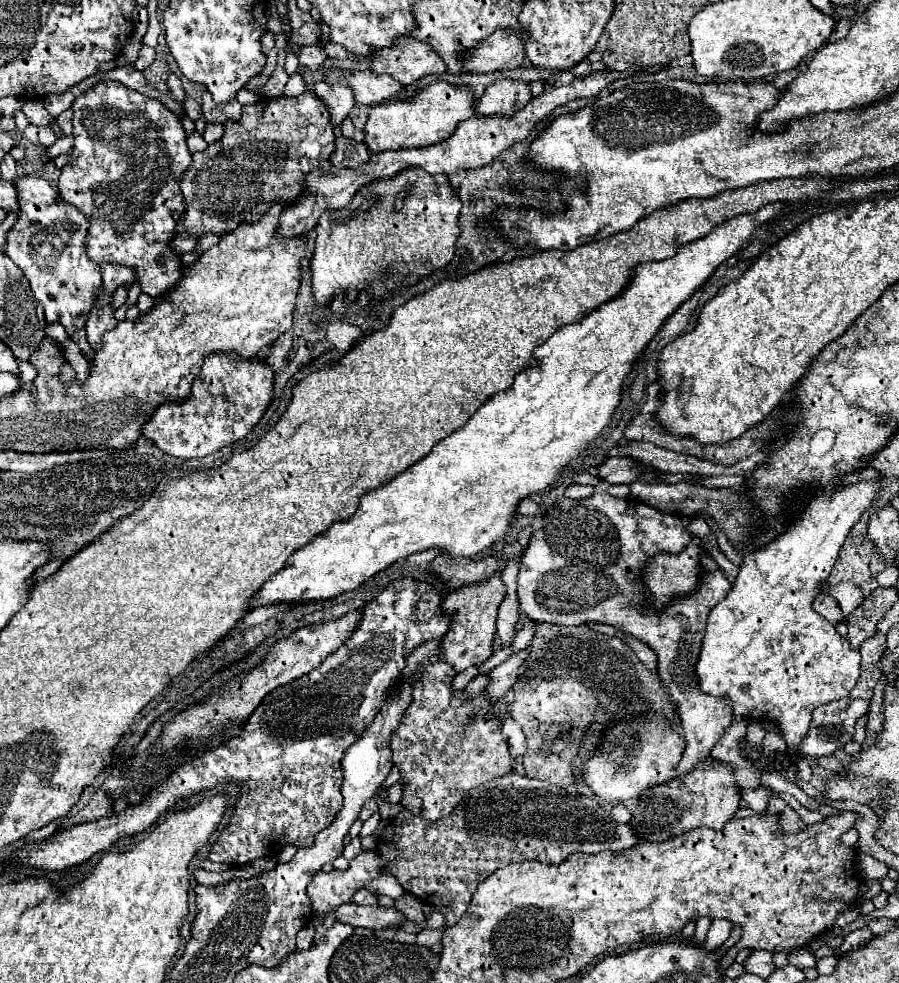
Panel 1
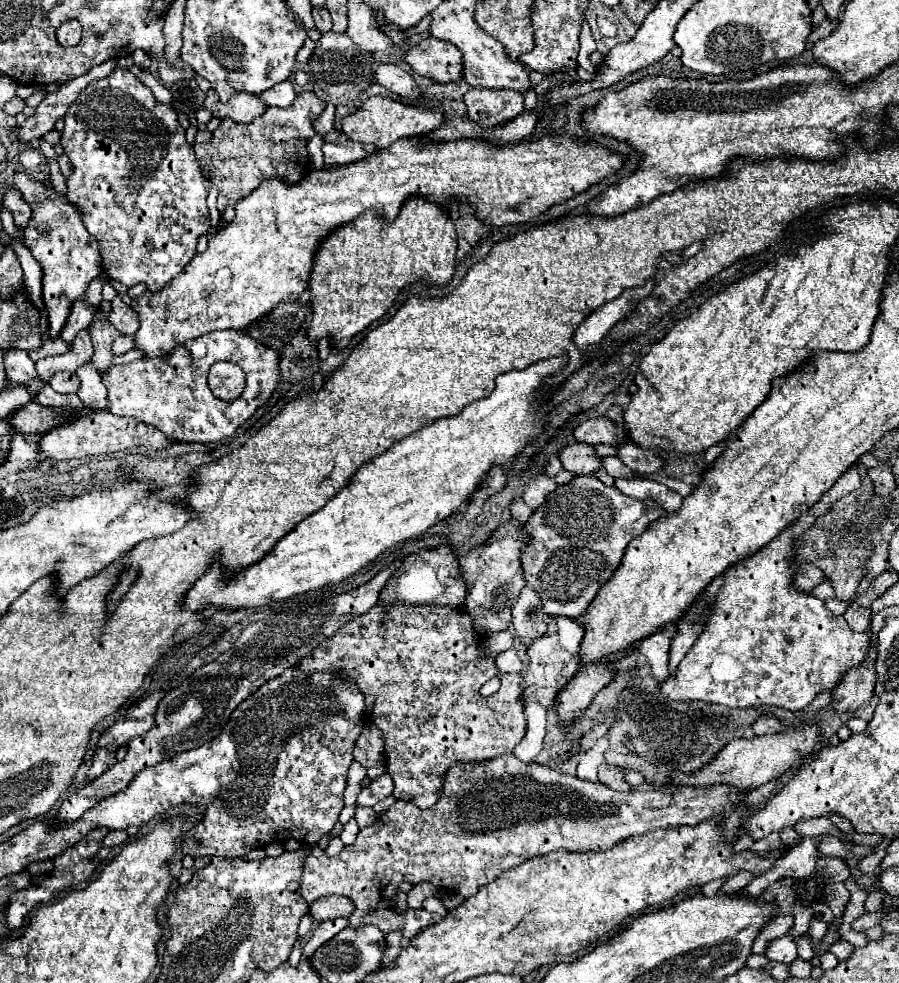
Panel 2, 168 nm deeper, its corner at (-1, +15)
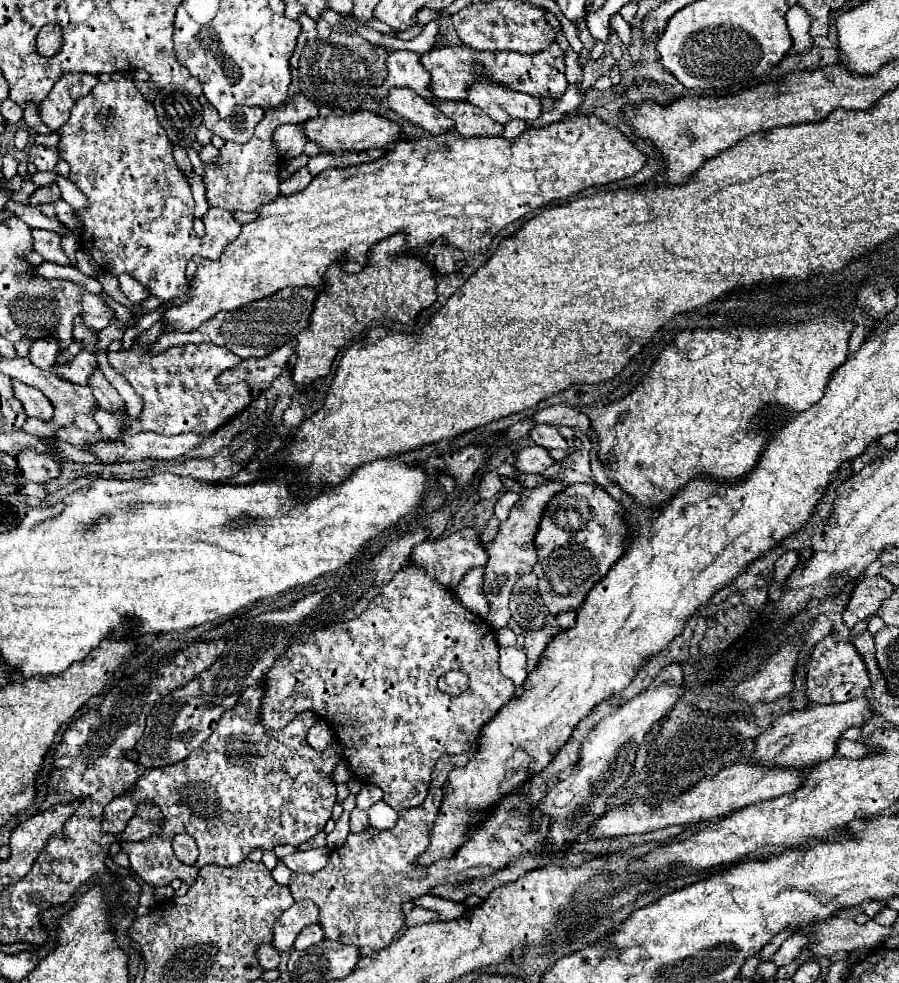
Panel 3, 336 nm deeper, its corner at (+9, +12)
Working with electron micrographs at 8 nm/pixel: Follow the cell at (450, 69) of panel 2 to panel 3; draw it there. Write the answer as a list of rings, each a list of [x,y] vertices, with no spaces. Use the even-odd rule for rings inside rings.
[[[466,45],[454,47],[436,47],[434,51],[424,53],[422,65],[432,75],[432,93],[446,101],[466,101],[466,91],[480,79],[488,79],[494,83],[502,83],[512,91],[522,91],[534,95],[538,99],[550,97],[560,99],[568,87],[564,75],[564,55],[558,45],[550,45],[548,49],[536,55],[522,55],[514,51],[476,51]]]

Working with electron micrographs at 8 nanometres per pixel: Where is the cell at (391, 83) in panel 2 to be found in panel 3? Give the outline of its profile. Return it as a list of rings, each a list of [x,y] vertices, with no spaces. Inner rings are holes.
[[[392,89],[388,93],[388,107],[396,111],[400,117],[408,119],[412,125],[432,133],[444,135],[454,131],[452,119],[448,119],[438,107],[422,99],[416,91],[410,89]]]

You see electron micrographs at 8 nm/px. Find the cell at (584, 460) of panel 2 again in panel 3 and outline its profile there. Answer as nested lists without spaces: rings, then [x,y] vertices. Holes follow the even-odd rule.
[[[524,445],[516,453],[516,461],[514,461],[514,467],[520,473],[542,473],[552,465],[554,465],[554,459],[548,455],[544,447],[538,447],[538,445]]]

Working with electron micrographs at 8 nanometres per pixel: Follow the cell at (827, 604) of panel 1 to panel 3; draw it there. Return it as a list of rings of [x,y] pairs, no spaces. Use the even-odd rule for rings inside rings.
[[[792,549],[792,551],[786,551],[778,561],[776,561],[776,567],[774,567],[774,579],[776,583],[784,583],[786,577],[792,573],[792,569],[796,569],[796,563],[798,563],[798,553]]]

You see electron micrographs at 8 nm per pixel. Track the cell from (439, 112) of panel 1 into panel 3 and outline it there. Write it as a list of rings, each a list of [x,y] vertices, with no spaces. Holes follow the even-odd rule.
[[[360,111],[360,113],[352,113],[352,115],[344,115],[344,117],[314,117],[302,123],[304,135],[308,137],[308,141],[314,141],[322,151],[330,153],[330,151],[366,151],[366,149],[376,149],[376,147],[386,147],[390,141],[400,139],[400,127],[376,113],[370,111]]]

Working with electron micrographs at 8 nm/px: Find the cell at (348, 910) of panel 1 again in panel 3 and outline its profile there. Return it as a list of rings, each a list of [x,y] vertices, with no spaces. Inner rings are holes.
[[[310,901],[294,903],[278,917],[278,923],[274,923],[272,947],[278,953],[286,953],[288,949],[292,949],[292,943],[300,929],[310,923],[318,923],[318,907]]]

